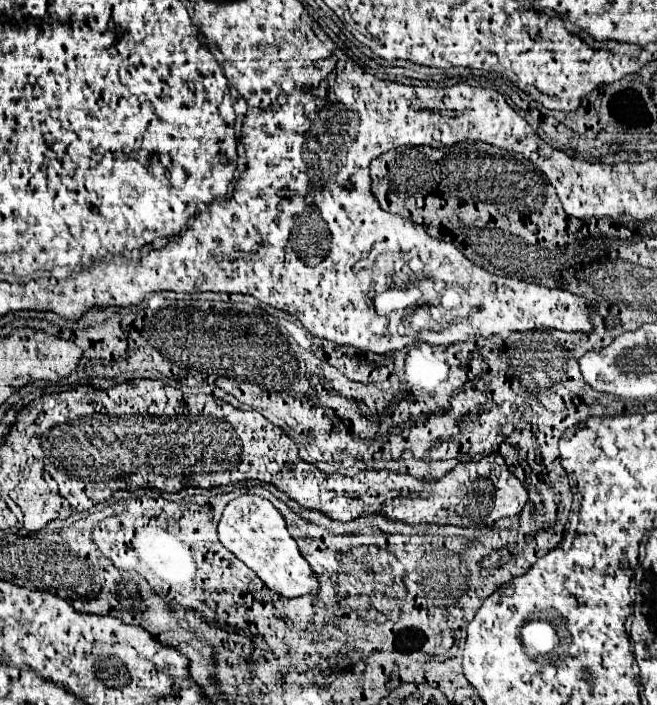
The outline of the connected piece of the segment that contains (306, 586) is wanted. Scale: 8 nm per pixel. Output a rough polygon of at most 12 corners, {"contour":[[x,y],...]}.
{"contour":[[233,499],[219,541],[285,599],[319,581],[283,515]]}

